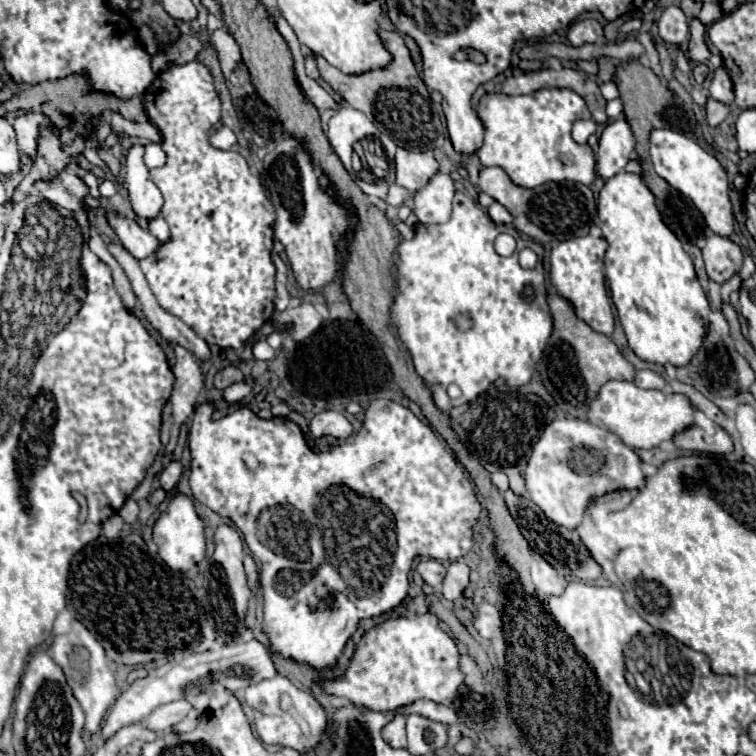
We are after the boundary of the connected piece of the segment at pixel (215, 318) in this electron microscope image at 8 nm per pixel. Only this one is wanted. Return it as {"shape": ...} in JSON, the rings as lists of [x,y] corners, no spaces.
{"shape":[[[192,60],[188,64],[168,64],[152,86],[144,92],[144,110],[150,122],[160,130],[166,164],[150,170],[152,182],[164,196],[160,214],[170,226],[170,238],[158,250],[140,260],[140,268],[168,312],[180,316],[200,338],[220,348],[242,348],[244,342],[260,328],[274,312],[274,274],[270,260],[274,206],[268,200],[260,178],[250,172],[248,162],[234,150],[220,150],[210,144],[210,134],[220,124],[220,98],[214,90],[214,78],[206,64]]]}

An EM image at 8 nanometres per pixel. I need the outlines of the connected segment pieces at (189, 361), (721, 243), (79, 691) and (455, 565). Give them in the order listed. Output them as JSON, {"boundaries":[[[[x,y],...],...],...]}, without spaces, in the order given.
{"boundaries":[[[[174,344],[174,352],[176,352],[176,364],[174,364],[174,368],[172,368],[172,372],[174,372],[174,376],[176,376],[176,384],[174,384],[174,390],[172,390],[172,396],[170,396],[170,402],[172,402],[172,416],[174,416],[174,436],[172,436],[172,440],[176,438],[176,432],[178,432],[178,428],[180,428],[180,424],[194,412],[194,408],[196,408],[196,398],[198,398],[198,394],[200,394],[200,390],[202,390],[202,386],[204,386],[204,376],[202,376],[202,370],[200,370],[200,364],[196,362],[196,358],[184,348],[184,346],[180,346],[180,344]]],[[[710,234],[702,248],[706,274],[716,284],[728,282],[742,266],[742,250],[730,238]]],[[[74,620],[72,622],[72,632],[60,634],[60,636],[54,638],[50,654],[52,654],[52,660],[62,668],[74,698],[78,700],[80,708],[86,714],[84,738],[92,738],[94,734],[98,734],[100,722],[102,722],[106,710],[114,704],[114,700],[120,694],[120,690],[116,688],[116,682],[114,682],[114,674],[108,668],[108,662],[106,662],[106,656],[104,656],[104,648],[100,646],[100,642],[78,620]]],[[[452,562],[448,566],[448,574],[444,578],[442,596],[446,600],[456,600],[462,596],[466,586],[468,586],[468,566],[464,562]]]]}

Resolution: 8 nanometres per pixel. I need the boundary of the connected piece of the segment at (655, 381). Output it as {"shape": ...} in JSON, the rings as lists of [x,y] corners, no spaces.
{"shape":[[[638,370],[634,384],[638,388],[656,388],[656,390],[662,390],[666,386],[666,380],[664,380],[664,376],[660,376],[660,374],[652,372],[652,370]]]}

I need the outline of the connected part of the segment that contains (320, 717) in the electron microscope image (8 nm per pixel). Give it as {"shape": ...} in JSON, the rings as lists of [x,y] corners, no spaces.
{"shape":[[[276,676],[270,680],[262,680],[256,686],[248,686],[244,690],[246,704],[254,710],[256,732],[264,740],[264,744],[278,744],[298,750],[300,754],[308,754],[316,748],[326,732],[328,714],[324,706],[312,696],[312,692],[296,688],[288,678]]]}

